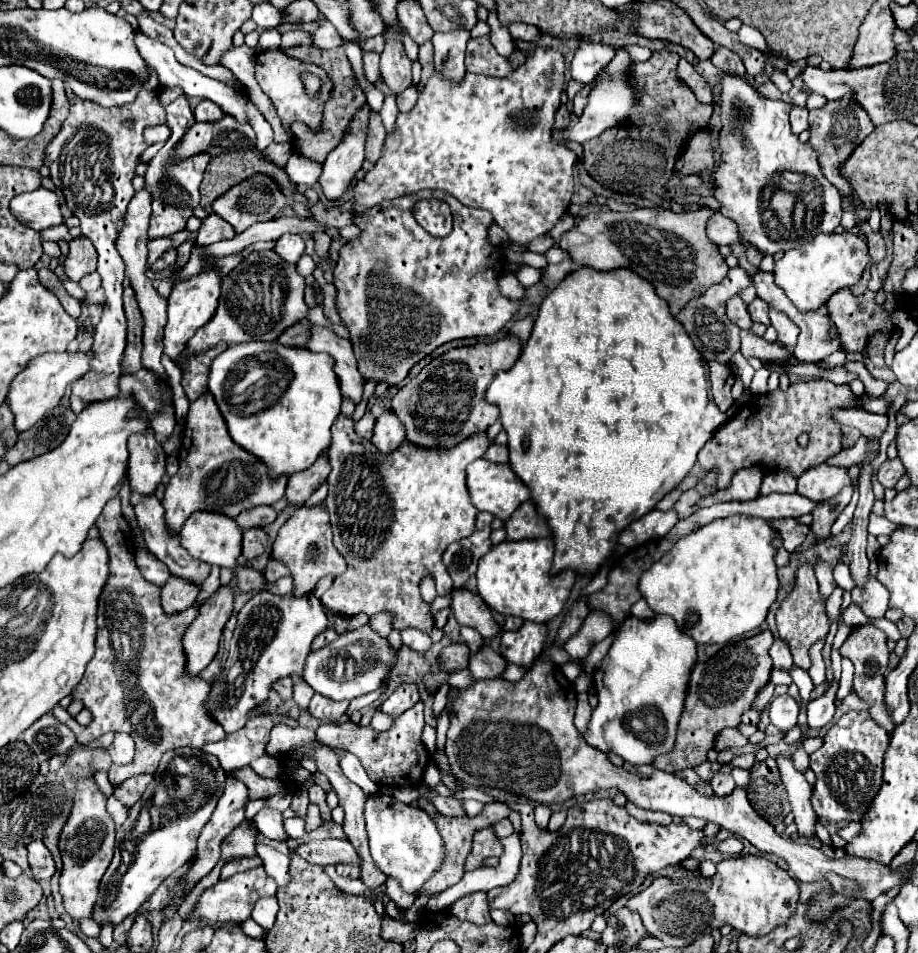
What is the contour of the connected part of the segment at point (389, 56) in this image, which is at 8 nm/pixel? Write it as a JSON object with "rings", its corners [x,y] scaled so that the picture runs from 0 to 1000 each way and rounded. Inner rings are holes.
{"rings":[[[432,29],[419,38],[422,46],[415,57],[415,80],[428,99],[437,99],[448,90],[448,63],[439,55],[437,36]]]}

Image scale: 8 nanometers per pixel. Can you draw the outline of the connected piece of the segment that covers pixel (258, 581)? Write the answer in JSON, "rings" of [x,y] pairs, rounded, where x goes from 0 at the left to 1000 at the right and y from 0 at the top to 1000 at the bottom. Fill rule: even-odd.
{"rings":[[[258,594],[256,604],[258,604],[258,615],[263,621],[276,621],[278,617],[289,617],[289,607],[276,596]]]}

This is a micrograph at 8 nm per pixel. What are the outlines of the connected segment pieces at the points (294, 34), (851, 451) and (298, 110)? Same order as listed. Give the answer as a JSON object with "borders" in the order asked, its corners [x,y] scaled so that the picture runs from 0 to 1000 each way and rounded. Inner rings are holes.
{"borders":[[[[315,31],[315,34],[310,34],[306,48],[308,50],[315,50],[319,46],[339,46],[337,34],[330,34],[330,31]]],[[[938,458],[938,460],[931,464],[931,468],[929,468],[929,470],[920,470],[920,472],[912,474],[910,478],[905,478],[905,481],[901,483],[901,487],[925,491],[925,489],[936,487],[936,485],[940,483],[942,472],[944,472],[944,462],[942,462],[942,458]]],[[[297,52],[297,55],[286,55],[286,57],[280,57],[280,71],[278,71],[278,82],[284,90],[284,94],[297,105],[310,134],[315,136],[315,130],[326,126],[339,134],[347,134],[350,130],[350,120],[352,120],[352,109],[358,105],[361,101],[361,84],[354,80],[352,73],[347,73],[343,67],[330,67],[326,63],[317,63],[313,59],[308,59],[306,52]],[[330,76],[339,76],[343,80],[347,80],[350,84],[350,94],[345,99],[345,103],[337,103],[334,97],[332,97],[332,90],[326,86],[326,78]]]]}

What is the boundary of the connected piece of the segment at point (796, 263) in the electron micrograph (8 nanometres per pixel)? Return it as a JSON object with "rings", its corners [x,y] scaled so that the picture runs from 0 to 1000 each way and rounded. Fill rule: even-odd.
{"rings":[[[929,243],[918,246],[890,246],[883,254],[866,262],[857,262],[851,273],[844,275],[844,298],[857,308],[857,313],[870,323],[881,327],[894,323],[914,302],[925,302],[936,296],[942,279],[949,275],[940,248]]]}

